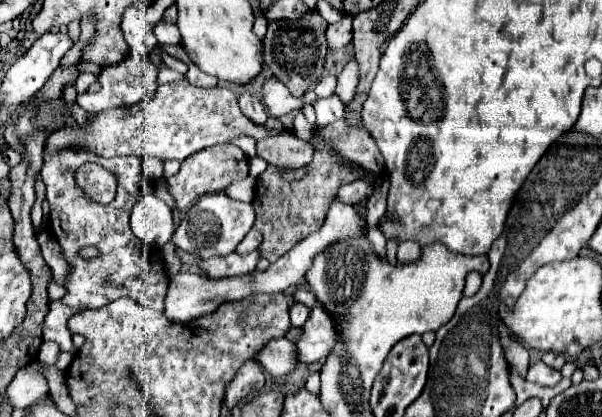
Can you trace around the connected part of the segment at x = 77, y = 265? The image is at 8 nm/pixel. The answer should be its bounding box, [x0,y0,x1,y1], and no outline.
[41,147,165,353]

